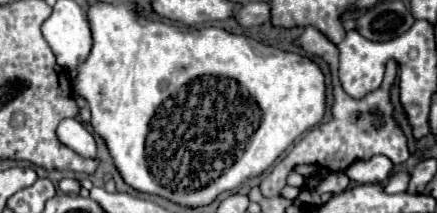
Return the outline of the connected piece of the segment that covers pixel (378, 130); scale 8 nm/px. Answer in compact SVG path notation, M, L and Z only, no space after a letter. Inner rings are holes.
M305 27L303 33L293 39L293 45L321 57L323 61L329 63L329 71L331 71L331 85L333 85L333 119L329 123L317 125L315 129L311 129L303 139L299 139L293 149L287 153L287 157L283 161L279 161L261 181L261 193L265 197L275 197L279 195L279 191L285 187L285 179L289 175L289 171L295 165L301 163L313 163L319 165L323 169L327 169L329 173L343 173L351 163L355 161L363 161L363 159L371 159L375 155L385 155L393 161L393 165L401 165L409 159L409 143L407 143L407 135L405 131L395 123L393 119L393 103L391 103L391 85L395 81L397 75L397 63L389 61L387 63L387 71L385 71L385 79L381 83L379 89L375 89L373 93L367 93L361 99L353 99L349 97L339 79L337 79L337 65L339 65L339 53L337 47L315 27Z

